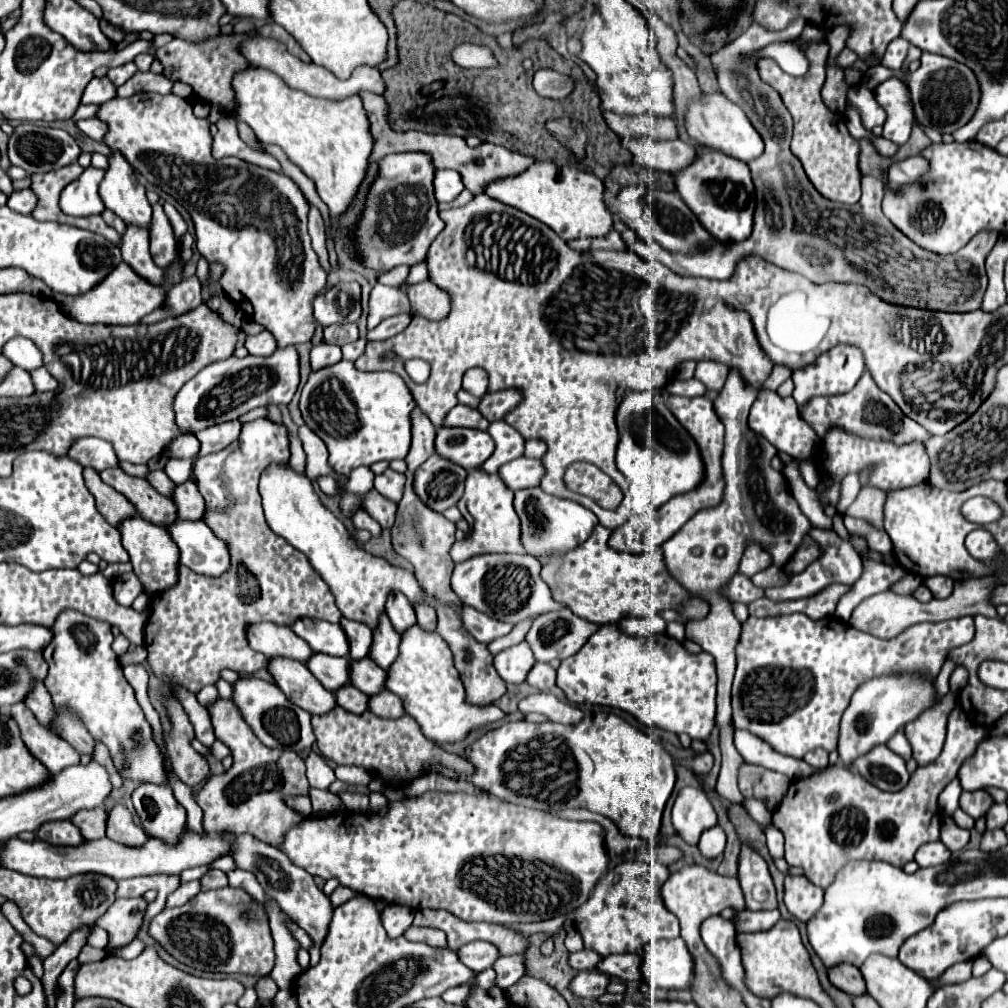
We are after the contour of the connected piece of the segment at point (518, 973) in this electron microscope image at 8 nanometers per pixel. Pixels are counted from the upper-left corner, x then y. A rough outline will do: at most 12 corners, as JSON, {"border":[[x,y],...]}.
{"border":[[524,955],[500,957],[496,987],[506,991],[524,975]]}

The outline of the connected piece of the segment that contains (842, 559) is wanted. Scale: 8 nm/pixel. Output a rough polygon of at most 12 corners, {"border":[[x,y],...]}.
{"border":[[812,529],[824,553],[782,589],[770,601],[800,599],[830,583],[852,585],[862,575],[854,547],[834,529]]}

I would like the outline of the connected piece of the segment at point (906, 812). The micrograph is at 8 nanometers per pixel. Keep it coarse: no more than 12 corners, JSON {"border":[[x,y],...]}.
{"border":[[958,707],[906,789],[842,765],[794,781],[774,825],[826,889],[868,859],[904,867],[940,839],[938,795],[984,727]]}

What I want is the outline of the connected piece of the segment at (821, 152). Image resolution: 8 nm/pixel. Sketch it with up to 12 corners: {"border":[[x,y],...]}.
{"border":[[828,43],[810,73],[758,61],[794,117],[792,153],[816,191],[860,201],[858,141],[822,103]]}

